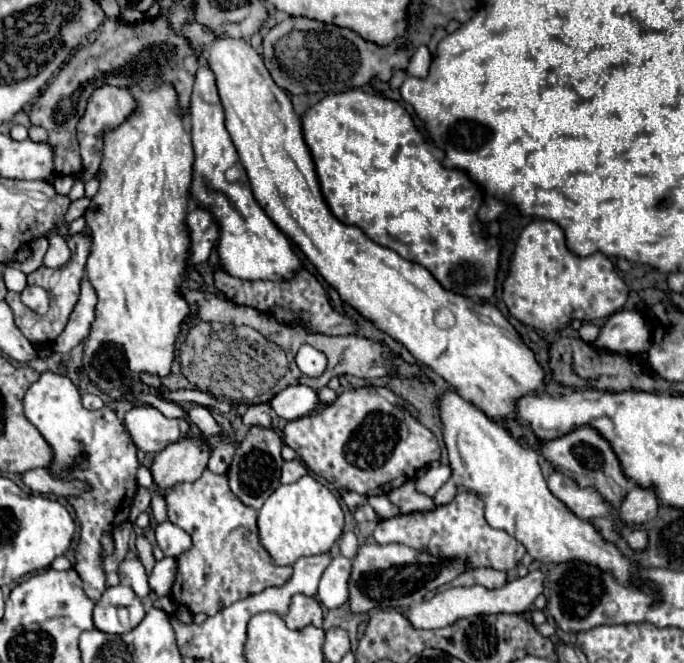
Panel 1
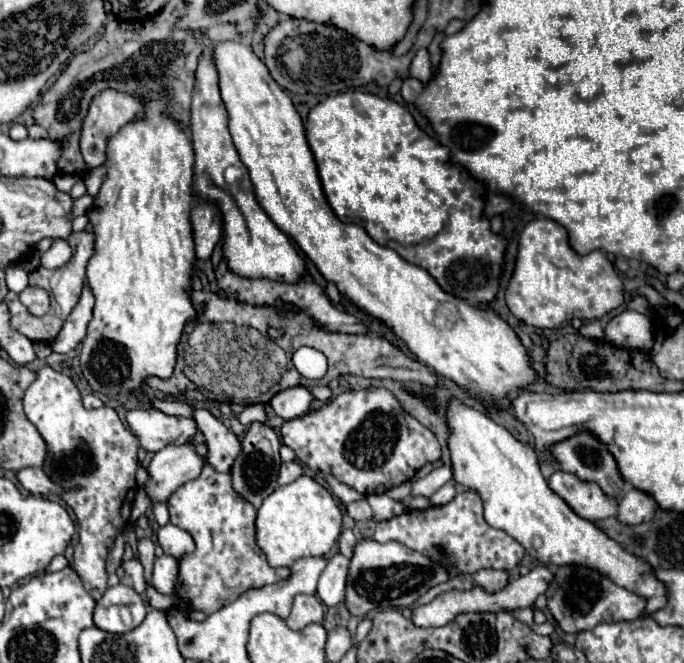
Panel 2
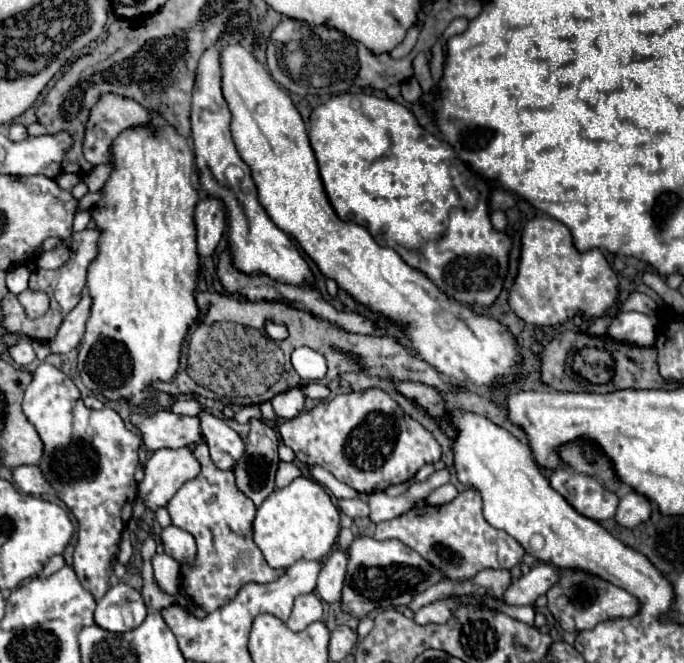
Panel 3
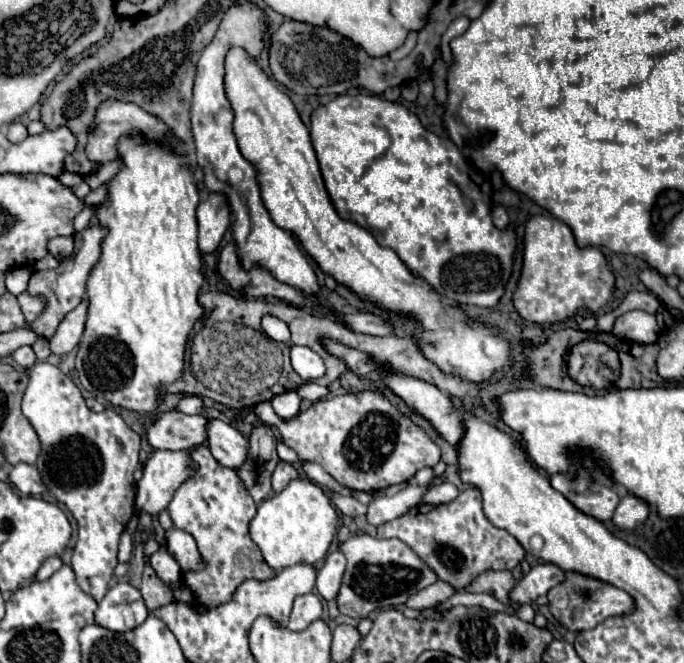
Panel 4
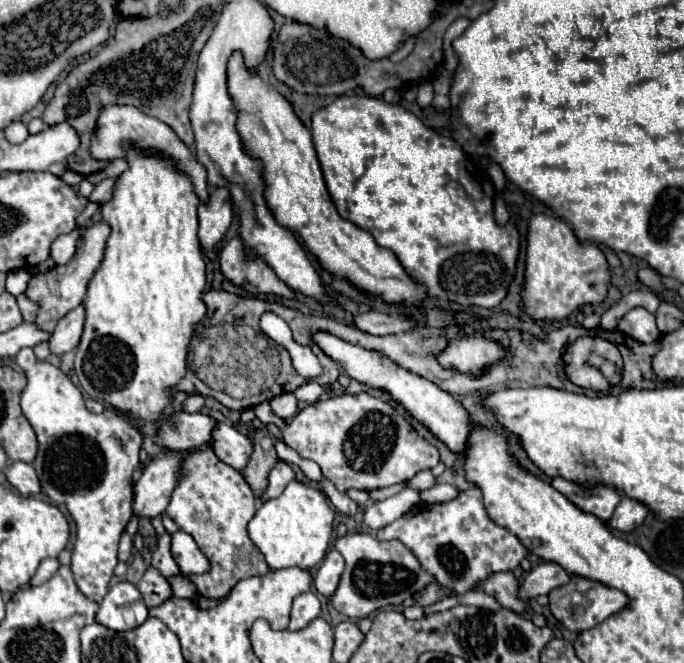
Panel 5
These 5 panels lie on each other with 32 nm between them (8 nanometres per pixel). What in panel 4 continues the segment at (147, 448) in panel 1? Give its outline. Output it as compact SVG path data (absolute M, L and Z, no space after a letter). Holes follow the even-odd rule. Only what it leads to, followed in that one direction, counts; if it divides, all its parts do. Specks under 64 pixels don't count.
M160 412L146 426L146 440L154 450L190 450L206 442L206 418L180 412Z

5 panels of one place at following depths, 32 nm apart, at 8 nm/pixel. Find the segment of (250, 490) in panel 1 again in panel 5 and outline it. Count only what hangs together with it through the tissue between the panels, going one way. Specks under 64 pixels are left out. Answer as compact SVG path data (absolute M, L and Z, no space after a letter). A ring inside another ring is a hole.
M268 428L254 430L254 434L252 434L254 450L252 450L252 456L246 464L246 468L240 472L244 476L244 480L248 482L248 486L252 488L252 494L256 500L260 500L260 496L266 492L268 474L270 474L272 466L278 462L274 442L276 442L276 438L272 436L272 432Z

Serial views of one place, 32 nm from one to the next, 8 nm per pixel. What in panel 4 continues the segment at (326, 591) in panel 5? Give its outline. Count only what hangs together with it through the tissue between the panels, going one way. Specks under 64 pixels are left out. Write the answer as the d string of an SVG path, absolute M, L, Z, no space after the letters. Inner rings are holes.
M334 550L326 556L324 566L318 570L316 578L316 590L324 600L336 600L340 584L342 584L342 574L346 568L346 558L340 554L340 550Z

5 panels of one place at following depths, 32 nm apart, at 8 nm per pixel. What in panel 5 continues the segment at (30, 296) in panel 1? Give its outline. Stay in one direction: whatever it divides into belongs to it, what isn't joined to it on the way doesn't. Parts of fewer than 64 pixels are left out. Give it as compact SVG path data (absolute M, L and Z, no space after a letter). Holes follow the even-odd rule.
M20 294L20 296L18 296L18 306L20 306L20 312L22 312L24 320L26 320L26 322L34 322L40 306L38 306L34 300L30 300L26 294Z

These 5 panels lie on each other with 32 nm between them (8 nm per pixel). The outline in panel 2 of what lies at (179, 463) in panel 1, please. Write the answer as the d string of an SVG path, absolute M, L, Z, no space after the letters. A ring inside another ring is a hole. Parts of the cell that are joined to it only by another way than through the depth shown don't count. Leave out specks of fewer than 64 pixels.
M192 442L180 446L168 446L154 454L148 474L150 482L144 486L150 500L168 500L168 496L184 482L196 480L204 468L206 458L196 452Z

